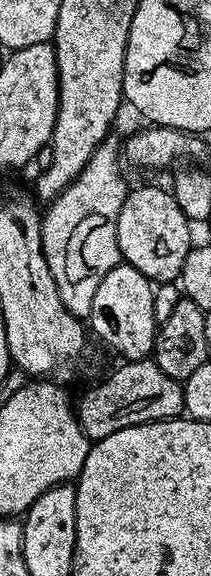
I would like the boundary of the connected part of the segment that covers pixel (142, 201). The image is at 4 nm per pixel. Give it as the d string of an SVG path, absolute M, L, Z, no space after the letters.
M142 185L139 189L131 188L124 199L124 207L120 207L118 220L118 246L122 252L122 261L136 267L152 283L173 282L184 267L184 259L192 247L190 241L192 222L180 211L173 192L169 188L157 189L154 185Z

